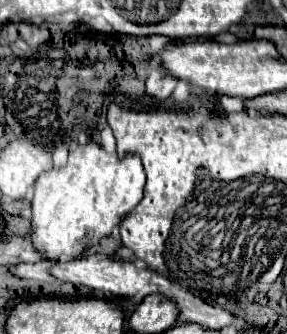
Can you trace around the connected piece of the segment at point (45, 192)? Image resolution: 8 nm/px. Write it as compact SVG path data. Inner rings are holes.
M89 140L85 146L75 146L69 152L69 160L63 168L47 170L35 182L35 194L33 194L35 232L31 234L35 248L43 252L43 256L49 258L51 262L77 258L87 246L95 246L99 238L109 236L113 226L119 224L125 218L125 214L131 212L141 202L143 186L145 186L145 172L141 158L137 154L127 154L119 158L117 154L109 154L93 140Z

